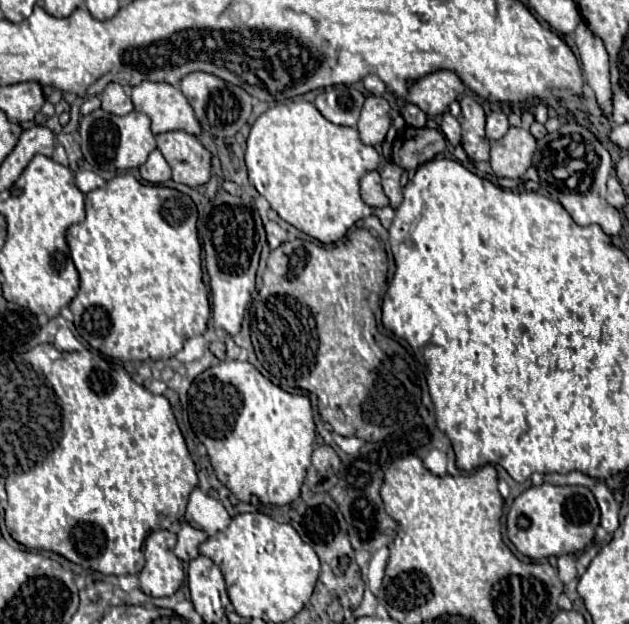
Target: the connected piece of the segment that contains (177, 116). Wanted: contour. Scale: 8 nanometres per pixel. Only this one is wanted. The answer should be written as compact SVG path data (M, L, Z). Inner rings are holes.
M139 83L133 87L133 105L135 111L145 113L151 119L155 135L165 131L185 131L199 137L203 133L189 101L169 83Z

